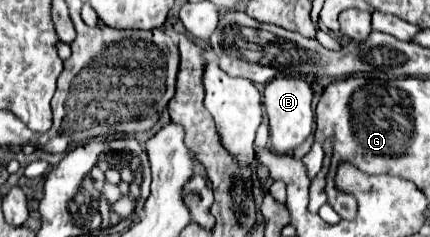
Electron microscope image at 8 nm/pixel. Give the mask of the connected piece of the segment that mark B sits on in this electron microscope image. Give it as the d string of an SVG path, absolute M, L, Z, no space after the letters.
M277 77L267 83L263 93L263 105L269 119L271 133L271 151L275 155L291 155L311 133L315 123L315 113L311 107L313 89L301 77Z

